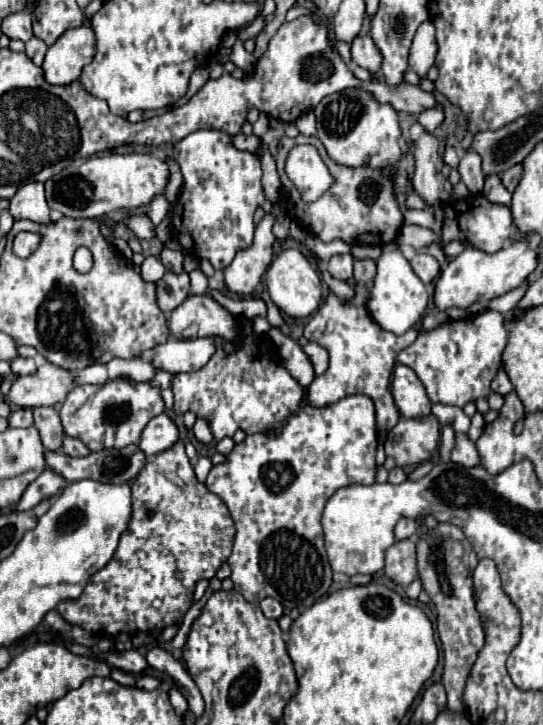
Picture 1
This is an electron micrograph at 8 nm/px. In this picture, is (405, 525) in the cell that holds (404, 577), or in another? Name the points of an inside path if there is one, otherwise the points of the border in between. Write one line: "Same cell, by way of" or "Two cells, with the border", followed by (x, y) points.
Two cells, with the border (394, 541), (405, 540), (408, 538), (416, 538)

